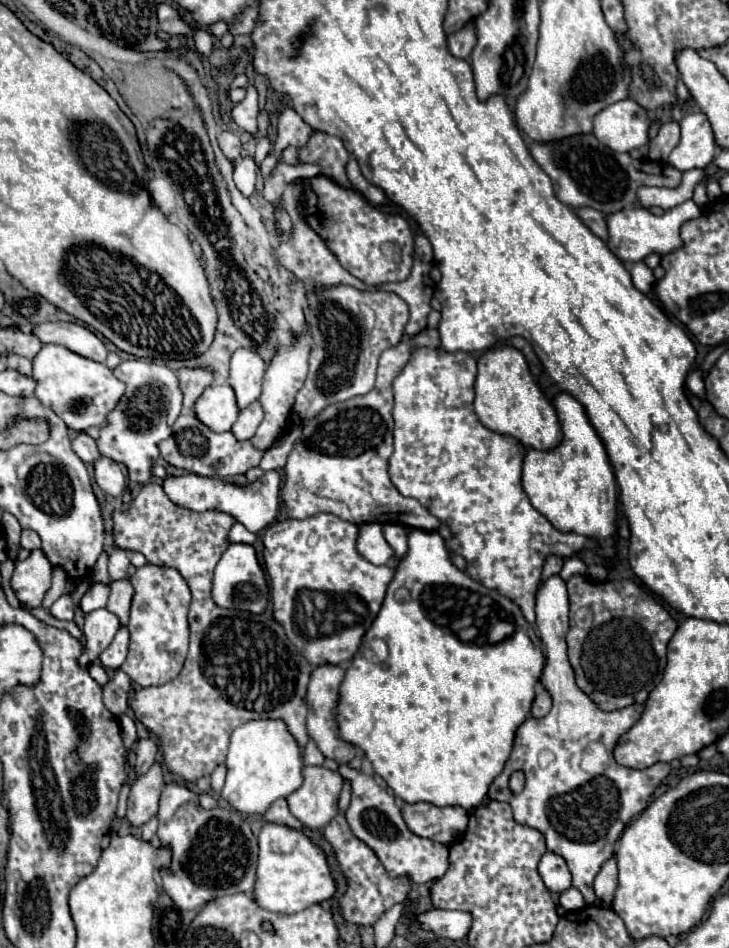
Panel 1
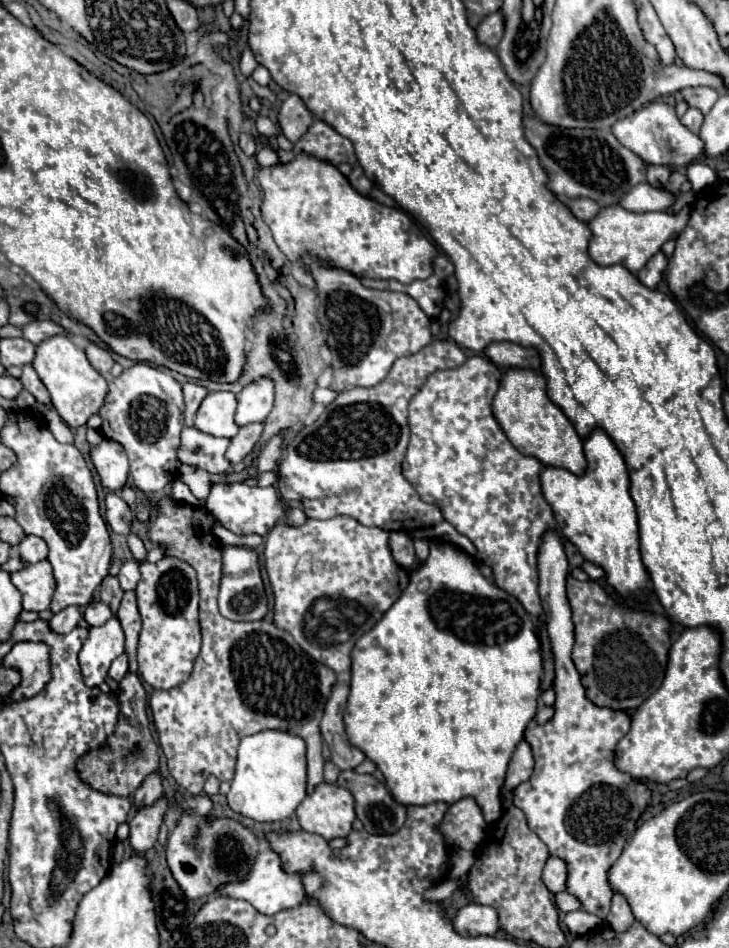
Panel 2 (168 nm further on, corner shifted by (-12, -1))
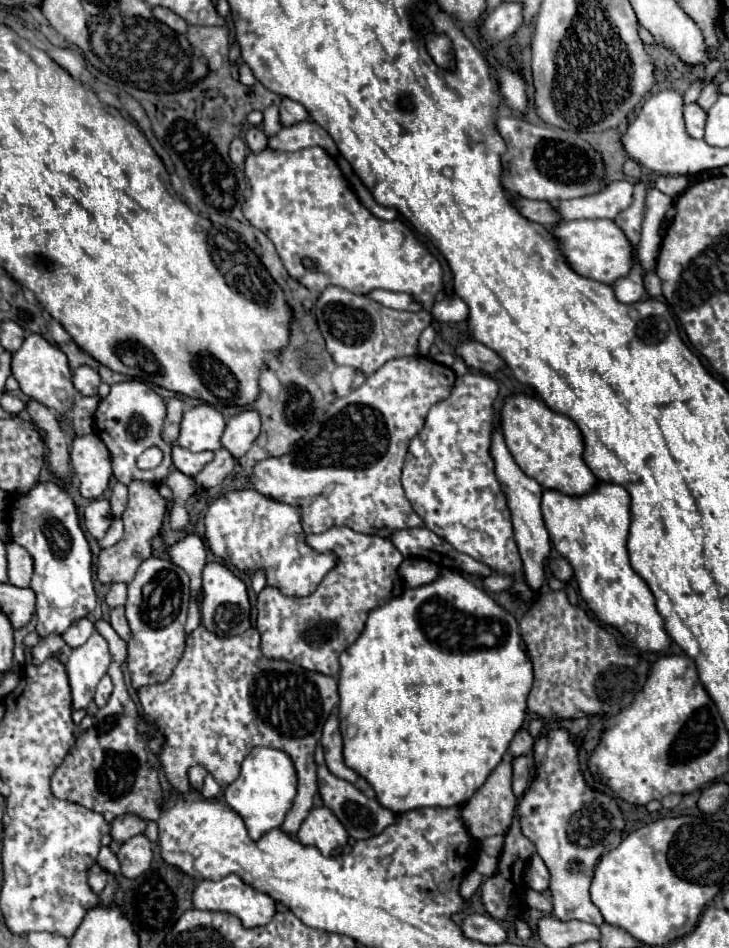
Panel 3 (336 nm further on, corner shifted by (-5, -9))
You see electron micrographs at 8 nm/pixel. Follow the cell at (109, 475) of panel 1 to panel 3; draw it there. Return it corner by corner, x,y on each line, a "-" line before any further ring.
97,434
75,438
71,444
71,466
79,476
81,496
95,500
111,482
111,454

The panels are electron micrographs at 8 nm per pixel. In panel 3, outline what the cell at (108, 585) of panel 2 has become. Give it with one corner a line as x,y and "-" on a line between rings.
103,618
95,622
95,628
109,642
111,666
107,674
111,676
115,690
109,702
95,714
95,726
91,726
77,738
71,752
51,776
51,790
57,798
77,802
89,810
103,814
107,822
125,812
133,812
143,820
157,820
161,812
161,786
157,780
157,770
149,760
145,740
135,728
139,720
137,704
133,702
123,680
127,642
123,642
119,634
111,628
111,624

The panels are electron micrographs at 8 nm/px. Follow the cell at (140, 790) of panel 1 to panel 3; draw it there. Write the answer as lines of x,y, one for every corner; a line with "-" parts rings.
137,834
121,844
117,858
121,862
121,874
127,878
137,878
151,866
153,858
151,842
147,840
145,834

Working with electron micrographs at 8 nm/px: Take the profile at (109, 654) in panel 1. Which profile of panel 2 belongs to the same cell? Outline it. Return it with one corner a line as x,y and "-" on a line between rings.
122,654
122,656
118,656
118,658
112,662
112,666
110,666
110,670
108,670
108,676
110,676
114,682
118,682
118,680
122,680
122,676
126,676
126,672
128,672
128,656

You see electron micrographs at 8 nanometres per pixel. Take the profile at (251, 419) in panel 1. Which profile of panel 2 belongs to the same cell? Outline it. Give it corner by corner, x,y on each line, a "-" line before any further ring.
248,424
246,428
240,428
240,432
230,440
230,446
226,450
226,460
232,464
238,464
258,442
262,428
264,424

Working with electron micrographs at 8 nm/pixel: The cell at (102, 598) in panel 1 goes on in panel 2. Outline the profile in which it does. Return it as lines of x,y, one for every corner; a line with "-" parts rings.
100,600
90,602
84,610
84,620
86,620
88,626
102,626
110,618
112,618
110,608
106,608
106,604
102,604

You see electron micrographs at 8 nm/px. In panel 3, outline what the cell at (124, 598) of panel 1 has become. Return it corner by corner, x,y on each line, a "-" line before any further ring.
119,606
119,608
113,608
111,614
109,614
109,622
113,626
113,630
127,642
131,640
131,628
127,624
127,618
125,618
125,608

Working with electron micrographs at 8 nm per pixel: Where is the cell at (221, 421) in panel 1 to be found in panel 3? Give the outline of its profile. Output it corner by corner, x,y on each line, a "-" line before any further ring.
199,404
183,414
179,444
191,452
217,450
223,428
223,414
211,404

